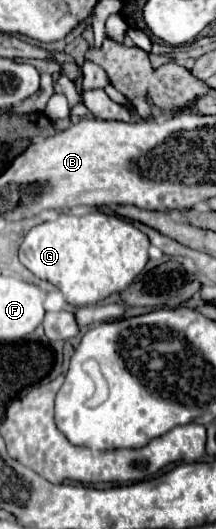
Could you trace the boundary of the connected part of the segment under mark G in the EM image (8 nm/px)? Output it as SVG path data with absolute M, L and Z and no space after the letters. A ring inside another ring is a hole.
M91 211L85 215L59 215L55 221L33 227L19 247L19 261L35 277L55 285L69 305L83 307L127 289L147 265L147 249L149 239L129 221Z

